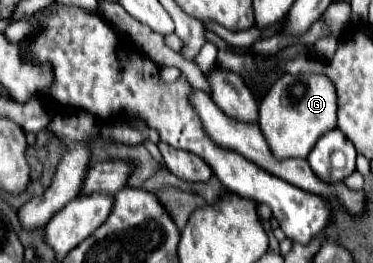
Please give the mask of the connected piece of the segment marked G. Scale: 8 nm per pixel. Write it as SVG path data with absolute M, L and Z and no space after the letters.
M321 74L281 76L259 104L259 128L275 158L307 158L315 142L337 126L337 92Z

